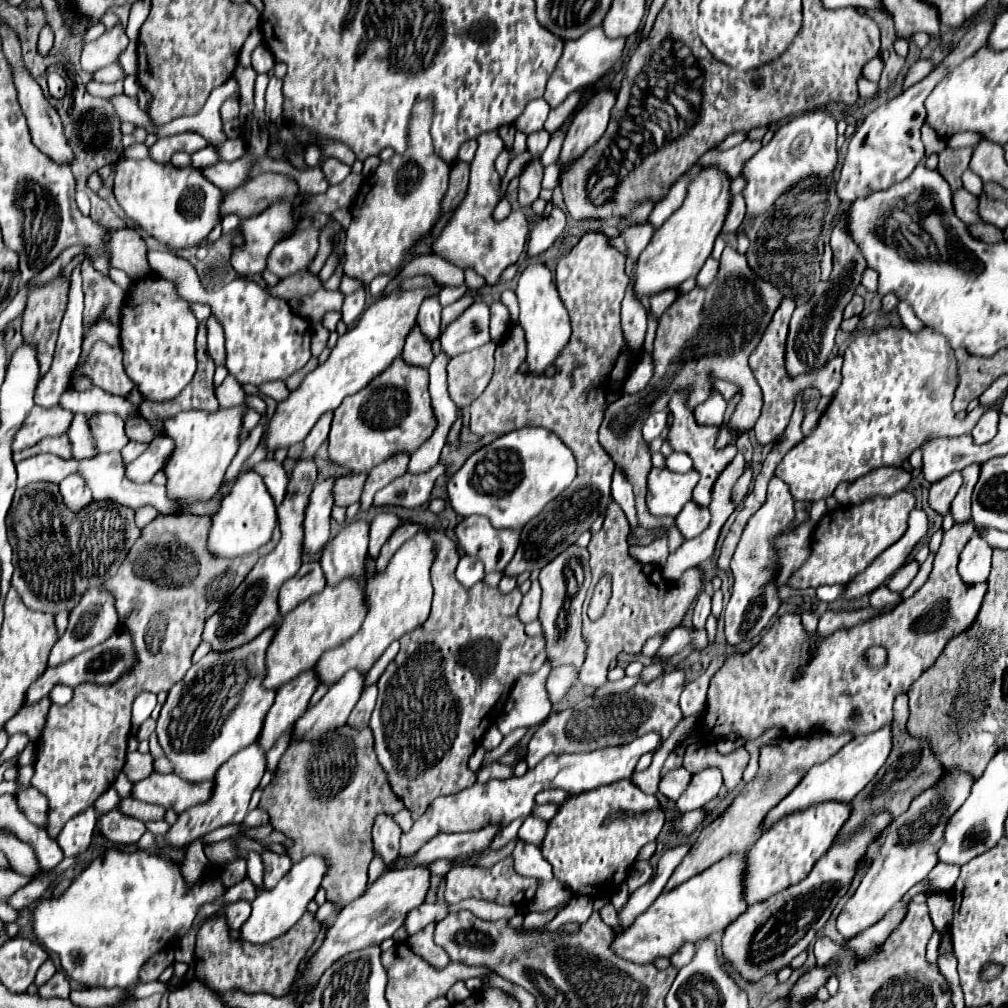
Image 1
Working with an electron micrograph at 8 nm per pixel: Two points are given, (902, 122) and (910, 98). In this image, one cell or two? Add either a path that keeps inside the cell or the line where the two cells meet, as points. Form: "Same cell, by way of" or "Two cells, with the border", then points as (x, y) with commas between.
Same cell, by way of (899, 109)

